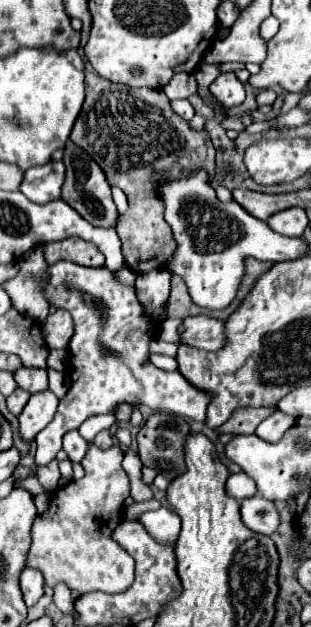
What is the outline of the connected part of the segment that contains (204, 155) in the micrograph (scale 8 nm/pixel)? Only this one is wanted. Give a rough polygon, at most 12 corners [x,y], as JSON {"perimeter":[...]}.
{"perimeter":[[92,71],[70,139],[128,197],[134,273],[176,247],[152,173],[214,181],[214,147],[160,89]]}

